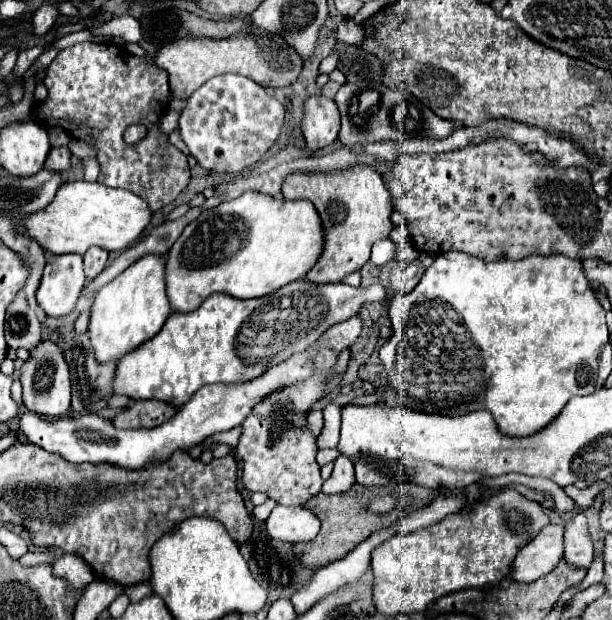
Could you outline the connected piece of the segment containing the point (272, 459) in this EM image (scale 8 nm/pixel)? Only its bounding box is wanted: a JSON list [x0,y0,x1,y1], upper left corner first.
[234,349,338,505]

